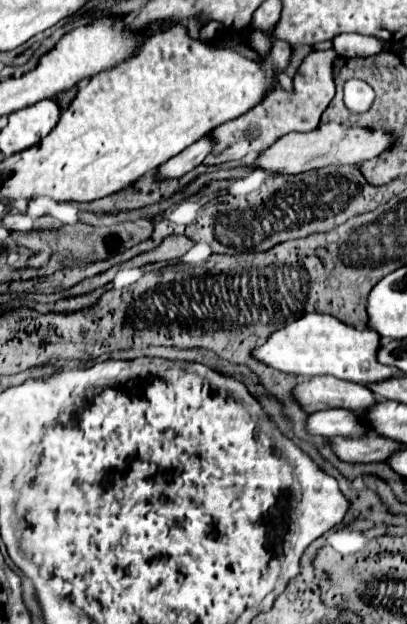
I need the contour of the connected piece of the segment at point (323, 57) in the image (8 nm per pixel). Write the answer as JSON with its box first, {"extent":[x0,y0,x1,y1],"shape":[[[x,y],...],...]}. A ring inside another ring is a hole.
{"extent":[204,50,336,166],"shape":[[[334,50],[324,52],[310,52],[304,62],[300,64],[294,80],[294,90],[286,92],[280,84],[276,84],[276,90],[260,102],[260,106],[254,106],[248,110],[248,114],[242,114],[240,118],[226,122],[224,126],[218,126],[210,132],[210,138],[214,140],[214,148],[204,160],[206,166],[218,166],[232,160],[242,160],[246,156],[258,154],[258,150],[264,150],[276,142],[276,138],[282,138],[290,132],[310,132],[318,126],[322,112],[334,98],[334,80],[332,80],[332,62],[336,60]]]}

